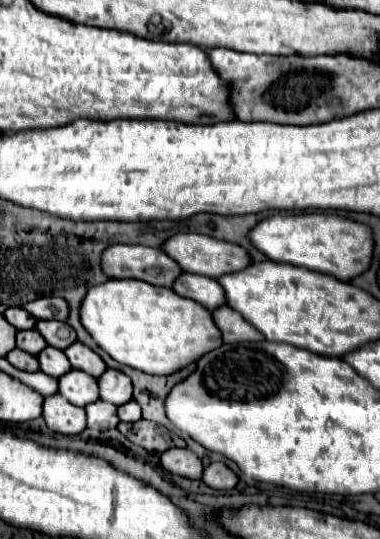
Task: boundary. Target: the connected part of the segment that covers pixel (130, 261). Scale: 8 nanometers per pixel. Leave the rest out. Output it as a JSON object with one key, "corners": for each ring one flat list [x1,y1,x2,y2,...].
{"corners":[[113,244,101,256,101,268,107,278,137,278,155,286,171,286,183,272,179,264,167,258,159,248]]}

